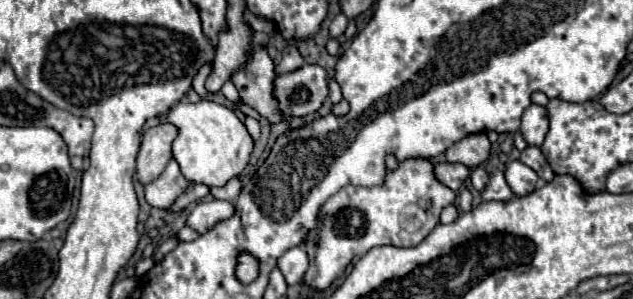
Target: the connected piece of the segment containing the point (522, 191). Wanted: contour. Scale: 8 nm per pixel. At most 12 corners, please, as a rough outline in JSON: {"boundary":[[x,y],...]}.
{"boundary":[[521,161],[507,165],[505,179],[519,197],[537,189],[539,175]]}

